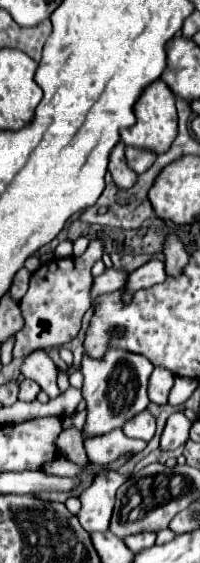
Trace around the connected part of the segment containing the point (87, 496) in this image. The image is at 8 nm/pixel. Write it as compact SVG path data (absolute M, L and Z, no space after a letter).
M107 470L99 472L93 484L83 490L83 494L79 496L81 510L77 518L87 532L103 532L109 528L111 512L115 506L115 492L127 480L129 476Z

